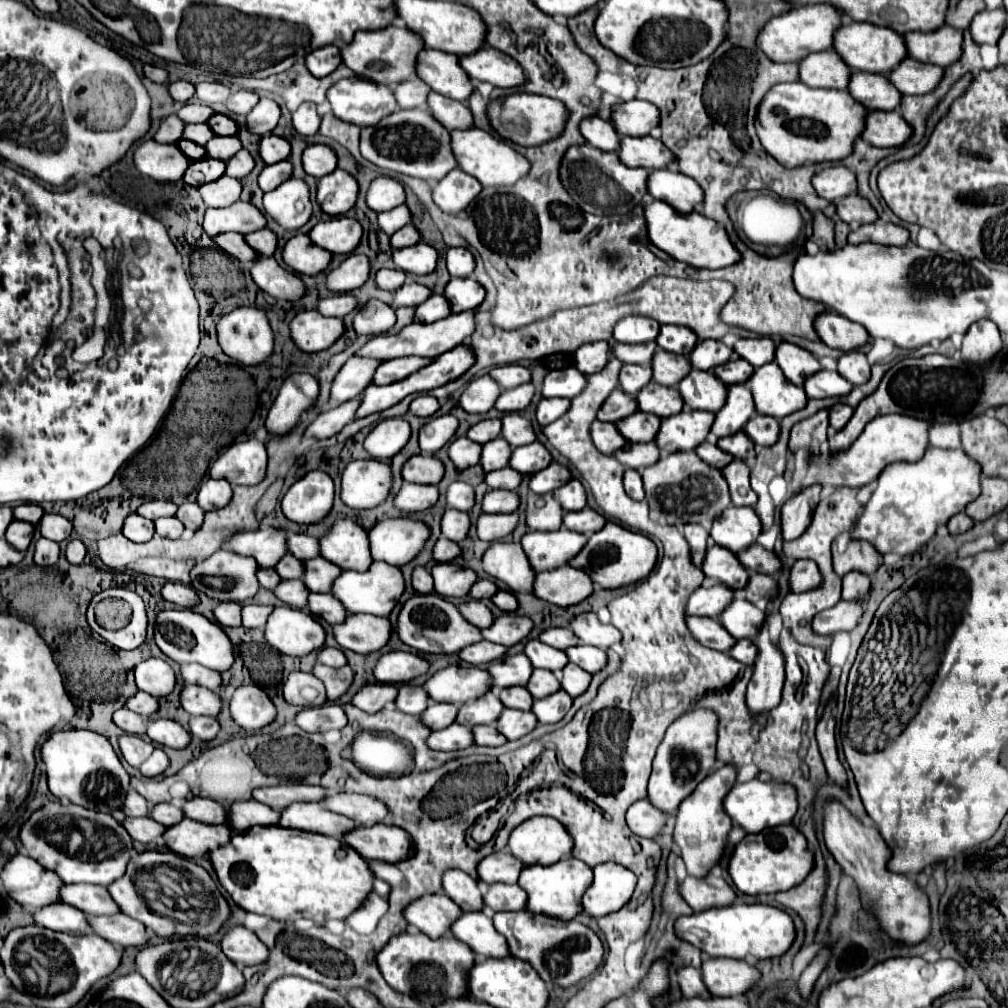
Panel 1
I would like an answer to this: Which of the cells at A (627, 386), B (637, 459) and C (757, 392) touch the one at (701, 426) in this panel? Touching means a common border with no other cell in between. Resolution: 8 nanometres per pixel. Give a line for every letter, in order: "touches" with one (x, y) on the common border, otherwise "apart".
A: apart
B: touches (656, 447)
C: apart

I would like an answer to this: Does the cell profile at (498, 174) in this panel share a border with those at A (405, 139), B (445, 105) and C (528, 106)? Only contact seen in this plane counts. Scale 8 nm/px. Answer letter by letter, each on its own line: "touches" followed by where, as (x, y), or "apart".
A: touches (451, 149)
B: touches (460, 127)
C: touches (506, 140)

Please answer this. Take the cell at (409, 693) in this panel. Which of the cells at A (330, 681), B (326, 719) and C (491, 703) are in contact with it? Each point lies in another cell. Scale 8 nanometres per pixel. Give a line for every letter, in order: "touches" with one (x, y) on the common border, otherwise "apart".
A: apart
B: apart
C: apart

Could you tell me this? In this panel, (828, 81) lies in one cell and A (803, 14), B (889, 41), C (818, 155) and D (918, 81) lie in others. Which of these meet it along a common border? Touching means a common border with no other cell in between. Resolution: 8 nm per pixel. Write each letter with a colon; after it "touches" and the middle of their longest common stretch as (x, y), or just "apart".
A: touches (814, 52)
B: touches (842, 59)
C: touches (820, 87)
D: apart

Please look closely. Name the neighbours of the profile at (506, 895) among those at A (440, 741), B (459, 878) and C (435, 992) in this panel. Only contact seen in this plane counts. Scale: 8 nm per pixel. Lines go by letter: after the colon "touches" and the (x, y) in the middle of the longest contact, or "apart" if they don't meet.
A: apart
B: touches (482, 902)
C: apart

